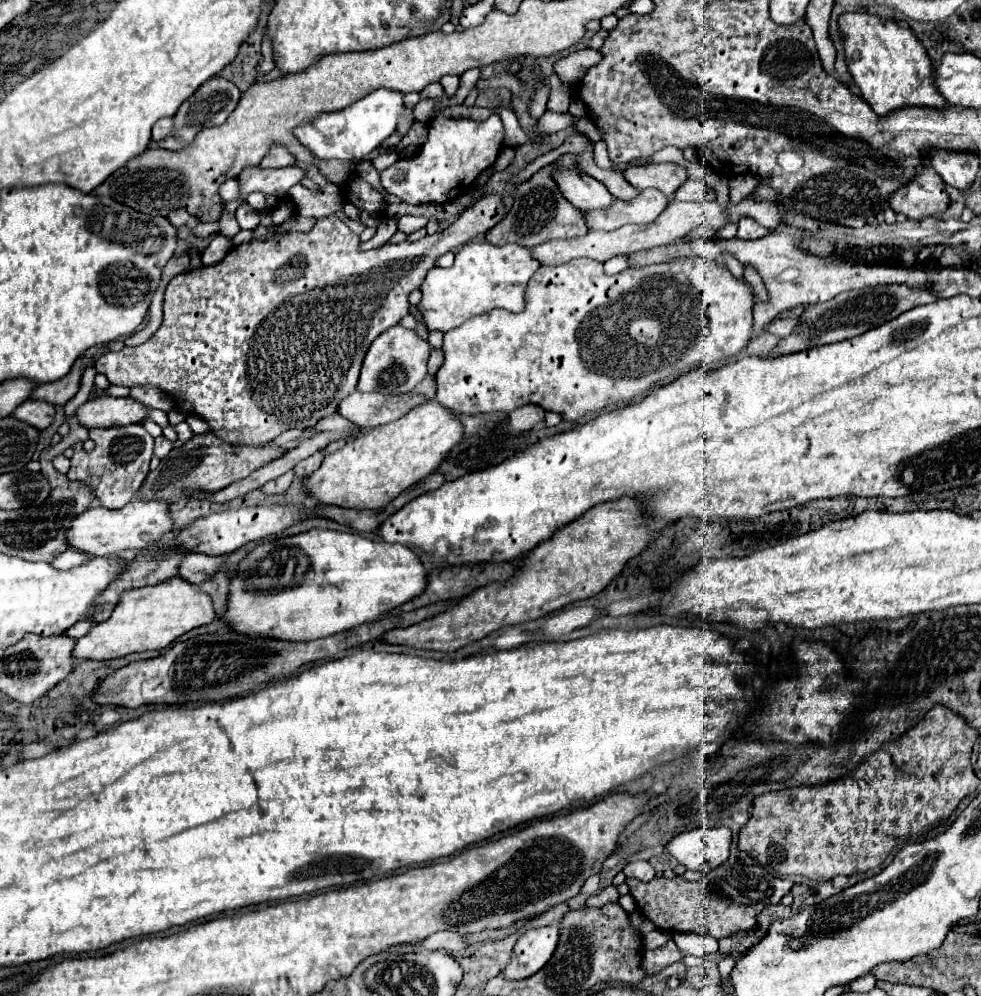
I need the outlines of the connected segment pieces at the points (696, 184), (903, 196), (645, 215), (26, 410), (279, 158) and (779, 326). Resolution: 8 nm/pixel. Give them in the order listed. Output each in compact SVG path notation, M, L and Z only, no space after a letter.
M688 179L674 195L678 201L714 201L716 189L700 179Z
M920 165L920 171L898 191L888 197L888 205L910 219L924 219L946 211L950 199L946 195L944 181L940 175L928 167Z
M644 189L630 201L616 199L608 211L590 211L584 215L590 229L612 231L628 223L636 223L636 225L652 223L664 211L664 207L668 207L668 203L670 199L664 197L660 191Z
M24 401L16 411L12 413L14 419L20 419L22 423L28 423L36 429L46 429L54 419L54 407L44 401Z
M280 145L272 147L261 161L260 166L263 168L280 168L295 163L294 157L288 152L288 150Z
M772 319L766 327L764 327L764 331L766 333L770 333L770 335L774 335L774 337L786 337L786 335L790 335L792 333L792 329L796 327L796 319Z

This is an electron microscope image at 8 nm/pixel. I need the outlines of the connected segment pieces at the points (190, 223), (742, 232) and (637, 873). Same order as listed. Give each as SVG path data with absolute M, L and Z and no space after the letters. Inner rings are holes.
M184 209L170 211L170 213L168 213L168 221L170 221L170 223L176 227L176 229L180 229L180 227L194 229L194 227L196 227L196 223L198 223L198 219L196 219L196 217L192 217L190 213L186 213Z
M748 217L740 219L740 223L738 223L738 237L740 239L744 239L744 241L746 239L760 239L764 235L768 235L766 227L760 227L756 221L752 221Z
M632 861L624 867L624 875L626 877L636 877L642 883L648 883L654 879L654 867L648 861Z

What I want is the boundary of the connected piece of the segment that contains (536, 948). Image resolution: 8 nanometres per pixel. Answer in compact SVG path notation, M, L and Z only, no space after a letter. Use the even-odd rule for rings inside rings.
M558 925L526 931L516 941L512 961L504 967L502 975L506 979L526 979L536 971L540 971L548 963L550 955L556 951L556 945L560 941L558 937L560 937Z

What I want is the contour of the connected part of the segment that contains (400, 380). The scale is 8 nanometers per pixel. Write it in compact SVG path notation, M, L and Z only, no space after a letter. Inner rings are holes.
M394 325L382 335L374 339L370 345L360 381L358 381L358 391L378 391L384 395L400 395L412 391L424 377L426 377L426 361L430 357L430 345L422 337L416 335L416 331L406 329L402 325Z

